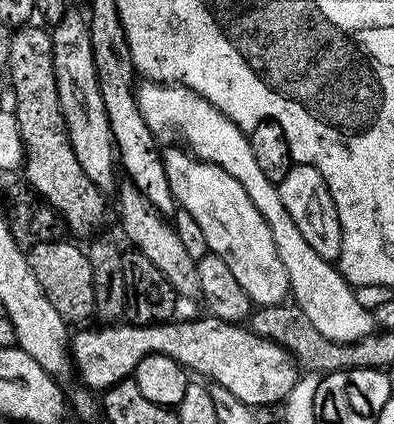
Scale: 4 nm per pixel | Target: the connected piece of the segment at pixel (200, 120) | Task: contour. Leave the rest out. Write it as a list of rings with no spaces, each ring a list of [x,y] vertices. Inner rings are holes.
[[[145,80],[136,89],[136,102],[142,111],[142,119],[146,119],[152,133],[164,138],[171,132],[176,132],[185,141],[183,144],[192,156],[230,171],[230,175],[234,175],[234,179],[238,179],[242,187],[246,187],[250,203],[254,203],[254,207],[262,211],[266,227],[270,227],[270,235],[274,235],[274,251],[278,251],[278,259],[282,259],[282,267],[286,267],[291,300],[302,307],[306,319],[314,323],[321,335],[340,343],[350,343],[373,333],[377,328],[373,310],[362,307],[362,303],[358,303],[356,298],[355,288],[348,284],[339,268],[333,262],[322,259],[322,255],[318,255],[318,251],[314,251],[314,247],[306,243],[302,231],[298,231],[294,219],[290,219],[290,211],[286,211],[286,206],[282,204],[277,182],[266,179],[265,173],[254,160],[254,151],[245,130],[238,128],[205,97],[200,97],[185,85]]]

